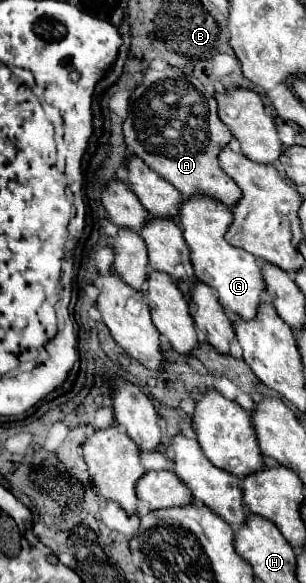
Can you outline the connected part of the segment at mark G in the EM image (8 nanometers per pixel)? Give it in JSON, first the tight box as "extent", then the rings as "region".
{"extent":[177,197,265,319],"region":[[[189,197],[181,205],[177,219],[189,245],[197,279],[217,291],[217,299],[227,315],[239,319],[255,319],[265,291],[265,281],[261,275],[263,263],[255,255],[247,255],[247,251],[241,251],[225,241],[225,233],[233,223],[233,213],[229,213],[229,209],[215,199]]]}

